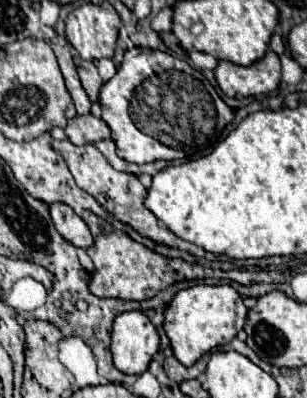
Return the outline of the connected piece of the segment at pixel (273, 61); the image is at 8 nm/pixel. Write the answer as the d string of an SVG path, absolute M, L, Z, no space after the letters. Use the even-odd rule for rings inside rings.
M269 51L263 61L251 67L239 67L229 61L219 61L215 69L215 79L227 97L249 97L275 91L281 81L279 57Z

